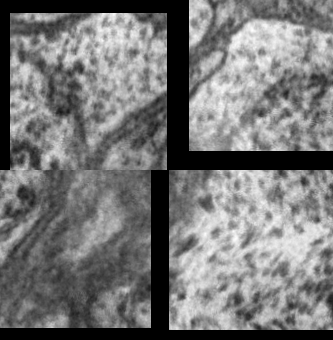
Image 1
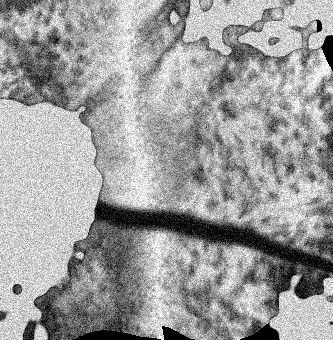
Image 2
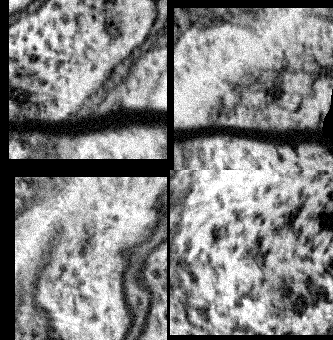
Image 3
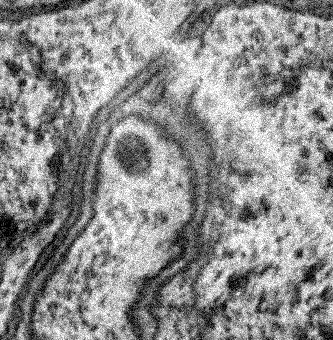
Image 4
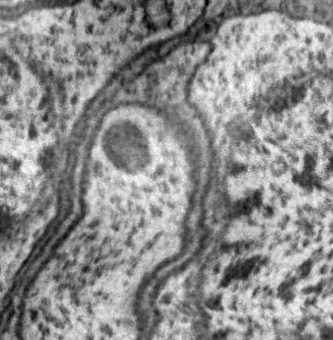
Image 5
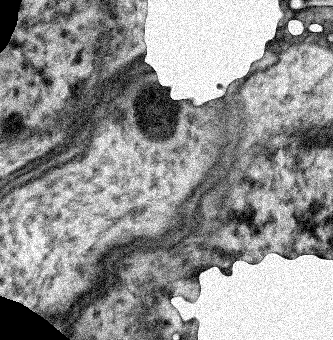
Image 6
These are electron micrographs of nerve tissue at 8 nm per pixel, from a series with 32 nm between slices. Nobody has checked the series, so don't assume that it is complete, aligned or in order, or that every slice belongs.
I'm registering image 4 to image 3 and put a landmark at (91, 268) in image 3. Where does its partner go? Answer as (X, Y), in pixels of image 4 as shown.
(95, 295)

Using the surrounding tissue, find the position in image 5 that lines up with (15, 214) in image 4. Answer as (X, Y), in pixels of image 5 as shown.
(9, 208)

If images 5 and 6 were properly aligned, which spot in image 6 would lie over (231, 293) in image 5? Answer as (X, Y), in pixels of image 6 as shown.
(187, 290)

